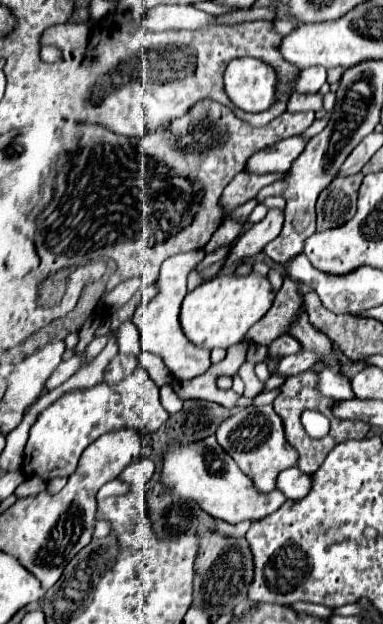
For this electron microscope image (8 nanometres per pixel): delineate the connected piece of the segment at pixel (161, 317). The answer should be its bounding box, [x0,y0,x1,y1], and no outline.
[133,249,211,381]

